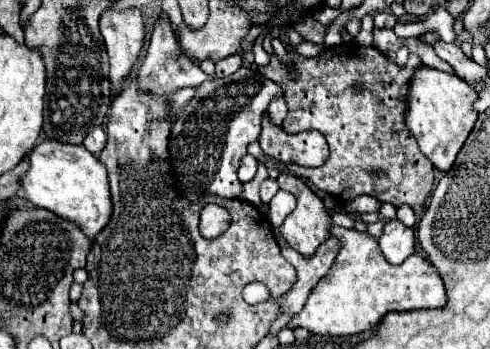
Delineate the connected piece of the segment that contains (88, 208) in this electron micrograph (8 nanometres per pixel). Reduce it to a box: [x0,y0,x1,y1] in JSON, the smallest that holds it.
[21,141,113,241]

